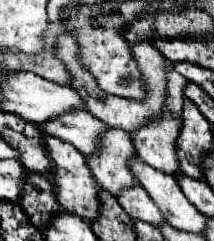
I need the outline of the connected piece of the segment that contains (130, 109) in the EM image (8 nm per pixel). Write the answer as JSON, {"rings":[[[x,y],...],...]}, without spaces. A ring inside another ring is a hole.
{"rings":[[[73,79],[75,89],[79,91],[81,99],[85,99],[85,103],[89,103],[89,107],[85,107],[93,117],[101,119],[103,123],[109,123],[109,127],[117,127],[123,131],[137,131],[139,127],[143,127],[151,117],[159,115],[163,109],[163,97],[165,97],[165,79],[147,79],[145,87],[149,87],[149,91],[153,91],[153,95],[149,95],[149,99],[121,99],[115,95],[107,95],[107,93],[99,93],[99,91],[89,91],[89,79],[83,79],[81,87],[77,87],[79,79]]]}

